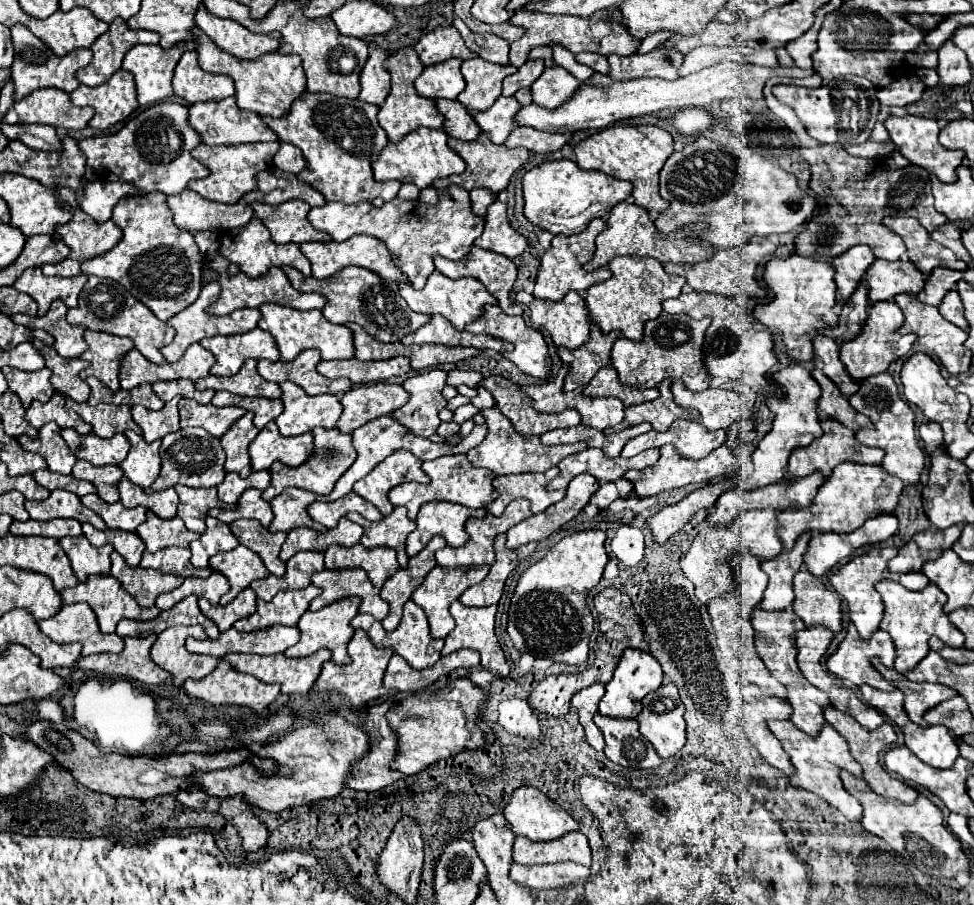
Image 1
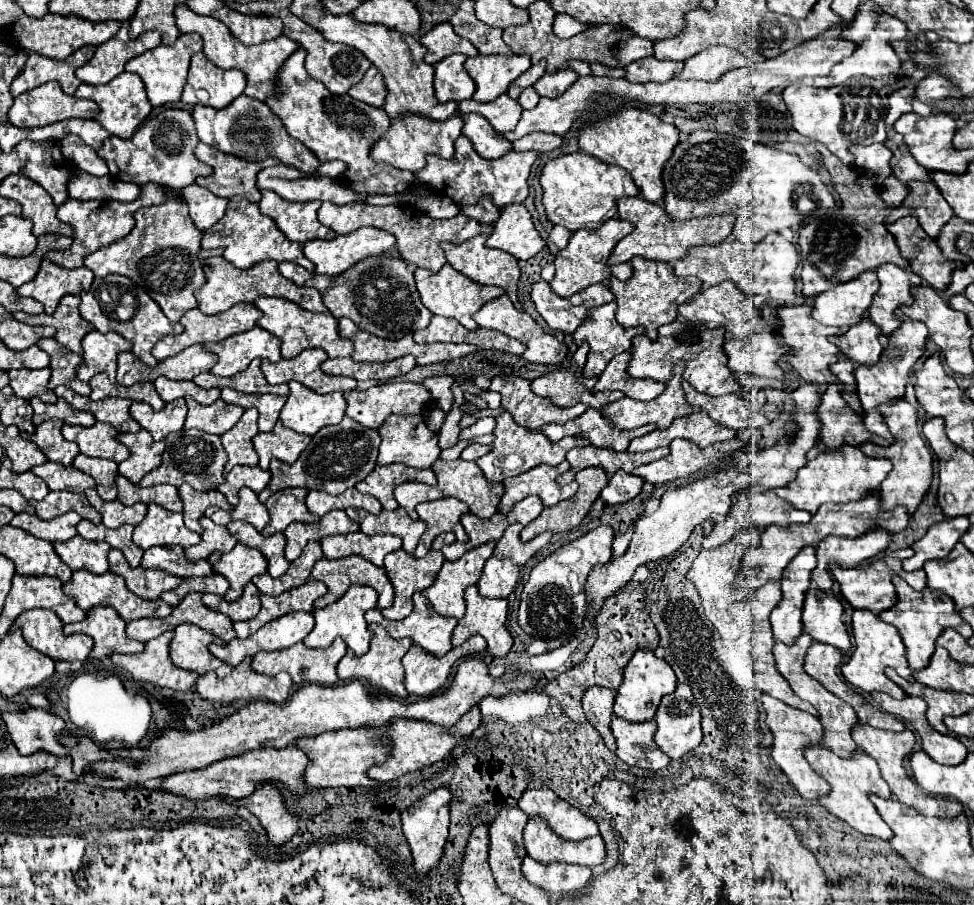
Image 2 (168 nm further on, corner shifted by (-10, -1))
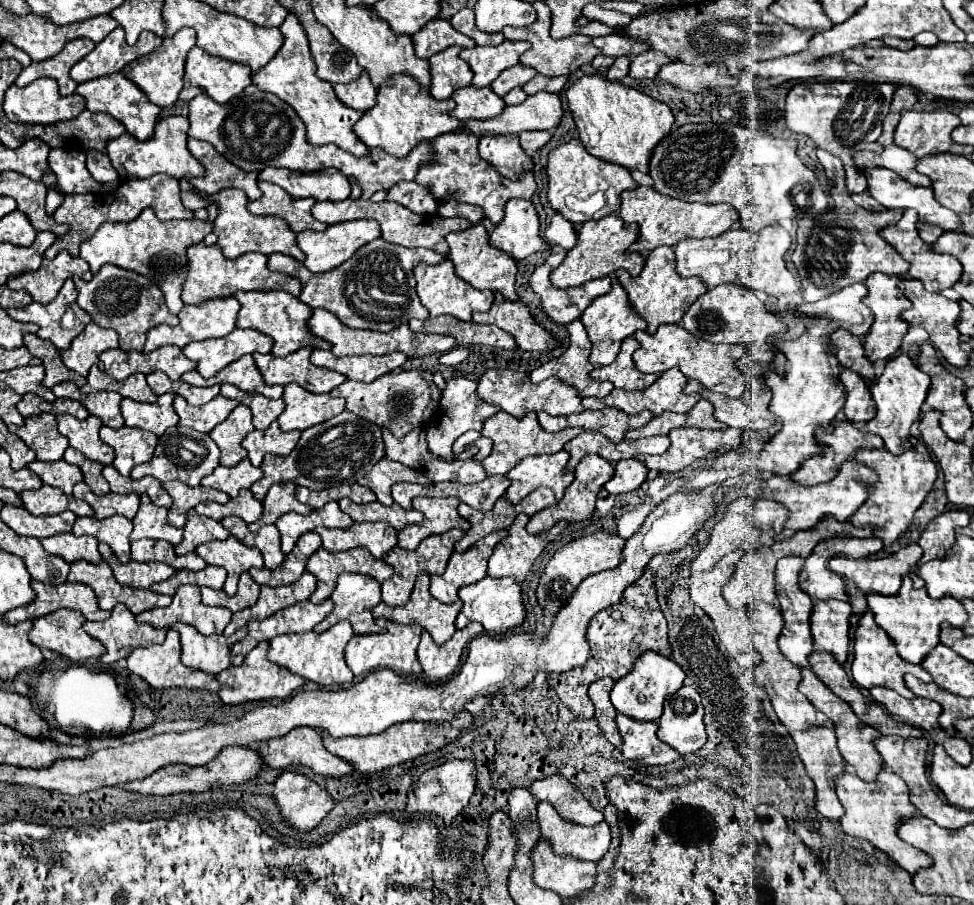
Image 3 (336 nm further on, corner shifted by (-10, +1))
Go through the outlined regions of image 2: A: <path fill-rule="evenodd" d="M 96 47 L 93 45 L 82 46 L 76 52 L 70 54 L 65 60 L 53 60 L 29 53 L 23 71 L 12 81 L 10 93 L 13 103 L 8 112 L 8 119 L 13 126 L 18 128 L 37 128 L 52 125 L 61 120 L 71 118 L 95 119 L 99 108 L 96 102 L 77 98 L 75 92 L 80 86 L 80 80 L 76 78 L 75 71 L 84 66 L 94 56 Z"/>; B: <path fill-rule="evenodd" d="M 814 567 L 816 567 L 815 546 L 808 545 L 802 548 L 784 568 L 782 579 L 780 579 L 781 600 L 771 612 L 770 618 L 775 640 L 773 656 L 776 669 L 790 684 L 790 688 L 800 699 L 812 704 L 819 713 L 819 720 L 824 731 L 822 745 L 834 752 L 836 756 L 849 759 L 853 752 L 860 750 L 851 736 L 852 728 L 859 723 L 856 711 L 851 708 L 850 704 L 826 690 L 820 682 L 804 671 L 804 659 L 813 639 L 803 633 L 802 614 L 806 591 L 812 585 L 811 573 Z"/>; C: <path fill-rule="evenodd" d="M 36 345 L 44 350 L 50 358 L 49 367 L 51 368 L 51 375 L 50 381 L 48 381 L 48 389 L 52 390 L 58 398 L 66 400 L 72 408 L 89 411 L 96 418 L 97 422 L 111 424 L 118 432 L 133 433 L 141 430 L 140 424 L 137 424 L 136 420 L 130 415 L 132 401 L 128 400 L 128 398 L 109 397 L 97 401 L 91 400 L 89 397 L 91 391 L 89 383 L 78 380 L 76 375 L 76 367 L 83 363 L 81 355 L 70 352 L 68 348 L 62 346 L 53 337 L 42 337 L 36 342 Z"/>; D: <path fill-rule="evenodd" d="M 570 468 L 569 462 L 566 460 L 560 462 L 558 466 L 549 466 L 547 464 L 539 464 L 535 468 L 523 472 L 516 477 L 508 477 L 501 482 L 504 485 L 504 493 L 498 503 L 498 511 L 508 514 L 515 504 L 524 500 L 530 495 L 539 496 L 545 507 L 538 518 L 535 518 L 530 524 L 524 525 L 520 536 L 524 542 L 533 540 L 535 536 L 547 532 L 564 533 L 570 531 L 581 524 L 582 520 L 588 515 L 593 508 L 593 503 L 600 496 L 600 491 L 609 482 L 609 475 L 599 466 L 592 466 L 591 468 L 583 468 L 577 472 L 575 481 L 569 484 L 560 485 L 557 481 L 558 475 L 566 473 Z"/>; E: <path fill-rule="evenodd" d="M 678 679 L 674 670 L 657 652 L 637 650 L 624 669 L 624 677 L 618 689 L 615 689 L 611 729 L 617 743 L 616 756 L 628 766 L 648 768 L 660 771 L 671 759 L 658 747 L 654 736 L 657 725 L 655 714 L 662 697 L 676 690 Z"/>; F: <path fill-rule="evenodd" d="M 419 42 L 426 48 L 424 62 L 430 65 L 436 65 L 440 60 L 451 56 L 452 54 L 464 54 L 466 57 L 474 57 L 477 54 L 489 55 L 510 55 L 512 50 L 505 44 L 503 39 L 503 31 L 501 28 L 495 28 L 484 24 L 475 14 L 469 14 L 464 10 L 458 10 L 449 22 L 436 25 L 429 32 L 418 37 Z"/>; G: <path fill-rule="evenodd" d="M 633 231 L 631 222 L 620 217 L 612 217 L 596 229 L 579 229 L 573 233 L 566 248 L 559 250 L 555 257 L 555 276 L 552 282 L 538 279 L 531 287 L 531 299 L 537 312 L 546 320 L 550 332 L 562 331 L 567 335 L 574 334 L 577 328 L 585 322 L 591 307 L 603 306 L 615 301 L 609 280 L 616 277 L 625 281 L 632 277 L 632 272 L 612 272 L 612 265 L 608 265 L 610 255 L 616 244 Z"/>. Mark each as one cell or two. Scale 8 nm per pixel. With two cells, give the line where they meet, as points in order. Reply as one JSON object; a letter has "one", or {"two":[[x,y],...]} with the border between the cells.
{"A":{"two":[[74,95],[66,93],[54,80],[51,80],[32,87],[12,98]]},"B":{"two":[[803,633],[791,645],[775,641]]},"C":{"two":[[52,390],[58,385],[66,385],[77,393],[88,397]]},"D":{"two":[[575,480],[578,487],[570,497],[545,507]]},"E":{"two":[[613,715],[615,714],[629,721],[654,719]]},"F":{"two":[[449,22],[451,27],[461,37],[467,39],[479,53]]},"G":{"two":[[607,282],[588,285],[567,297],[562,297],[555,293],[550,288],[550,283]]}}

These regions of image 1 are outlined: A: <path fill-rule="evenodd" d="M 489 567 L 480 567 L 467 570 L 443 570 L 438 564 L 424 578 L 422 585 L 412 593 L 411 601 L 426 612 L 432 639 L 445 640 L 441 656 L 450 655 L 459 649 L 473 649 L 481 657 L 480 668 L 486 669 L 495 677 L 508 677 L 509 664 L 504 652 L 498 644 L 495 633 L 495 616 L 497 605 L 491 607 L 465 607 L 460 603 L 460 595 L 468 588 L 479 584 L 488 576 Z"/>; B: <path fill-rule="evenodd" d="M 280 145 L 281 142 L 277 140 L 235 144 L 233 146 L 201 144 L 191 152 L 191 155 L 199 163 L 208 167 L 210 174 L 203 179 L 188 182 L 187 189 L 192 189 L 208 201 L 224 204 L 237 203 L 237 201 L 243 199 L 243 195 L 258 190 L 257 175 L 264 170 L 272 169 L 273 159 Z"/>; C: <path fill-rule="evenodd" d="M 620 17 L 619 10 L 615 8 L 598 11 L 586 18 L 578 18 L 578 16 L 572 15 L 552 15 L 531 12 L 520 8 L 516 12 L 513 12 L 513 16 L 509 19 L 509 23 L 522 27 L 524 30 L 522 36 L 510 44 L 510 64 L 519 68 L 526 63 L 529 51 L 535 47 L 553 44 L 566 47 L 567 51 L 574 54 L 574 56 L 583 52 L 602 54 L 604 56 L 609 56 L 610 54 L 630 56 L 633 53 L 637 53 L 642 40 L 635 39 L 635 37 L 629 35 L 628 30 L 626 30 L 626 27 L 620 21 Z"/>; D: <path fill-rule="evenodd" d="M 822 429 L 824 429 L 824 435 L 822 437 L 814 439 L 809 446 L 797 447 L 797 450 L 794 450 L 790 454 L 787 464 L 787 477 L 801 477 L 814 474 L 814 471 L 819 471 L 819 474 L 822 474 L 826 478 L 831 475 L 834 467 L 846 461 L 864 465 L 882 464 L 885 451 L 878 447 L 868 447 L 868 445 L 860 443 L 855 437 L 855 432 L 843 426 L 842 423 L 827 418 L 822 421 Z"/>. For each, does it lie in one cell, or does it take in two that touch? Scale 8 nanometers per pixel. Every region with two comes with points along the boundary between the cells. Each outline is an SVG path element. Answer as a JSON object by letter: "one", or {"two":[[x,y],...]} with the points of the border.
{"A":{"two":[[458,600],[449,605],[449,612],[453,618],[454,625],[444,637],[445,639]]},"B":"one","C":"one","D":"one"}

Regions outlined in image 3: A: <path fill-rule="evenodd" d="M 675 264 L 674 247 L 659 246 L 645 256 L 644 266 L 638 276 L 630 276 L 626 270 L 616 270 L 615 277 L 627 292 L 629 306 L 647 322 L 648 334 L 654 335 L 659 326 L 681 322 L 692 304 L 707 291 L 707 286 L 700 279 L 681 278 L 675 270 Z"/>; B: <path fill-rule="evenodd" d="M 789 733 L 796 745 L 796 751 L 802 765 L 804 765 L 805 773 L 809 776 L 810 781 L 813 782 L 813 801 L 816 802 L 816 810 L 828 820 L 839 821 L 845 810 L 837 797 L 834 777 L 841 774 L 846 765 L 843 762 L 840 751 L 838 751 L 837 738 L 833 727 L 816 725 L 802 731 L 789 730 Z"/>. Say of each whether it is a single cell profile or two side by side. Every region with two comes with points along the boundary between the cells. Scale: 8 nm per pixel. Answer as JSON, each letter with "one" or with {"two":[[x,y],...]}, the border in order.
{"A":"one","B":"one"}

